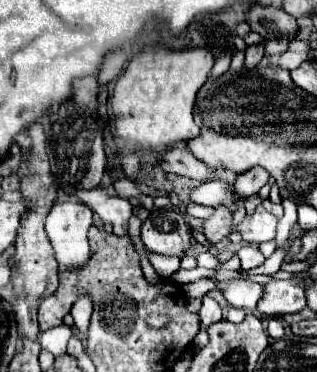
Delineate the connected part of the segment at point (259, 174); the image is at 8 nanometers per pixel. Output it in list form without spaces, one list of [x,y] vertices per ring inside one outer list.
[[[254,167],[254,169],[238,175],[232,189],[240,197],[250,197],[250,195],[256,195],[258,189],[264,187],[266,183],[268,183],[268,173],[262,167]]]

